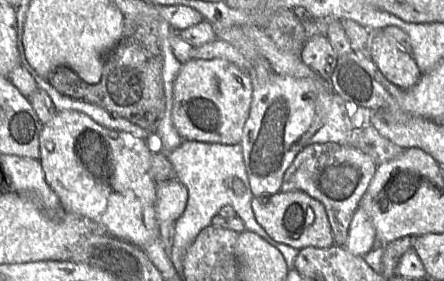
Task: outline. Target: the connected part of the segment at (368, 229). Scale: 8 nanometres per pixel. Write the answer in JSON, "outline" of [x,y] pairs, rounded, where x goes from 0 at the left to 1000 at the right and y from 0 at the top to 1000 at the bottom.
{"outline":[[[806,737],[786,808],[777,886],[802,911],[820,915],[842,872],[847,815],[831,765]]]}

